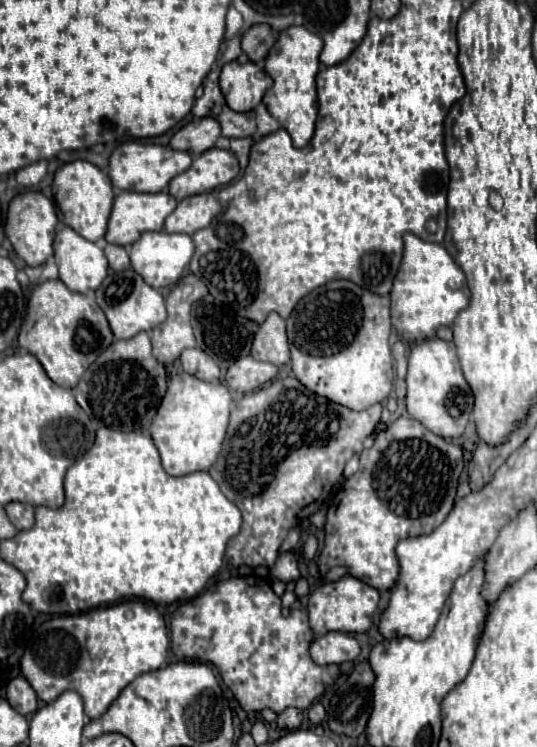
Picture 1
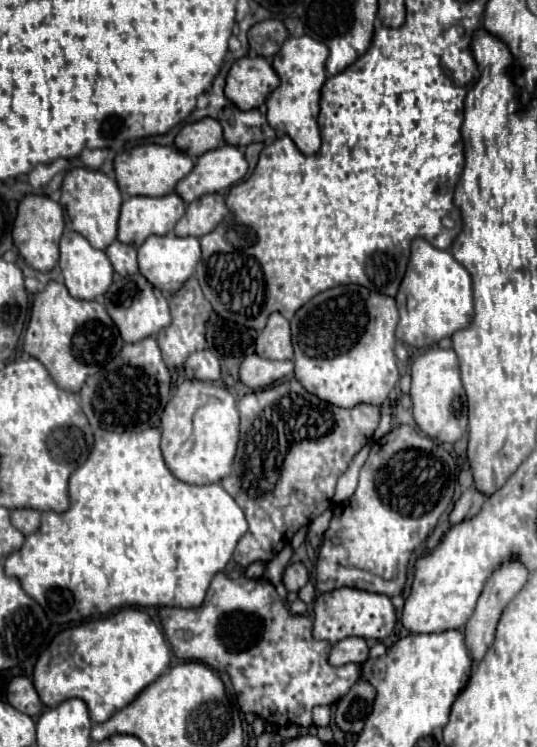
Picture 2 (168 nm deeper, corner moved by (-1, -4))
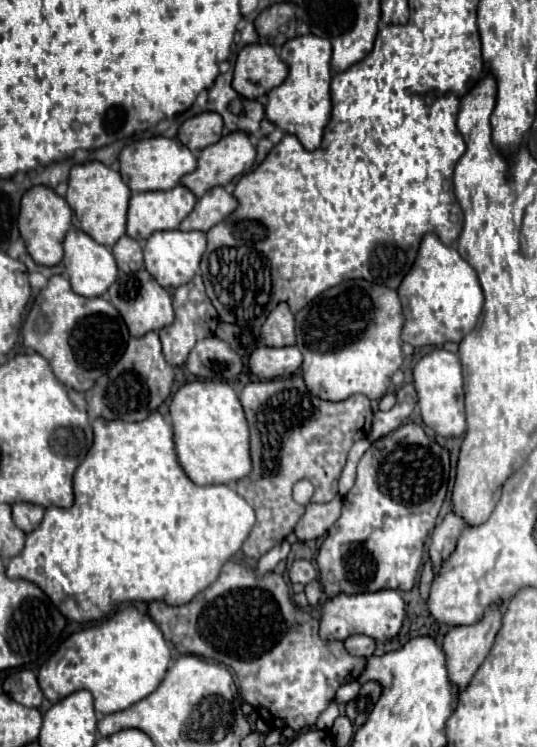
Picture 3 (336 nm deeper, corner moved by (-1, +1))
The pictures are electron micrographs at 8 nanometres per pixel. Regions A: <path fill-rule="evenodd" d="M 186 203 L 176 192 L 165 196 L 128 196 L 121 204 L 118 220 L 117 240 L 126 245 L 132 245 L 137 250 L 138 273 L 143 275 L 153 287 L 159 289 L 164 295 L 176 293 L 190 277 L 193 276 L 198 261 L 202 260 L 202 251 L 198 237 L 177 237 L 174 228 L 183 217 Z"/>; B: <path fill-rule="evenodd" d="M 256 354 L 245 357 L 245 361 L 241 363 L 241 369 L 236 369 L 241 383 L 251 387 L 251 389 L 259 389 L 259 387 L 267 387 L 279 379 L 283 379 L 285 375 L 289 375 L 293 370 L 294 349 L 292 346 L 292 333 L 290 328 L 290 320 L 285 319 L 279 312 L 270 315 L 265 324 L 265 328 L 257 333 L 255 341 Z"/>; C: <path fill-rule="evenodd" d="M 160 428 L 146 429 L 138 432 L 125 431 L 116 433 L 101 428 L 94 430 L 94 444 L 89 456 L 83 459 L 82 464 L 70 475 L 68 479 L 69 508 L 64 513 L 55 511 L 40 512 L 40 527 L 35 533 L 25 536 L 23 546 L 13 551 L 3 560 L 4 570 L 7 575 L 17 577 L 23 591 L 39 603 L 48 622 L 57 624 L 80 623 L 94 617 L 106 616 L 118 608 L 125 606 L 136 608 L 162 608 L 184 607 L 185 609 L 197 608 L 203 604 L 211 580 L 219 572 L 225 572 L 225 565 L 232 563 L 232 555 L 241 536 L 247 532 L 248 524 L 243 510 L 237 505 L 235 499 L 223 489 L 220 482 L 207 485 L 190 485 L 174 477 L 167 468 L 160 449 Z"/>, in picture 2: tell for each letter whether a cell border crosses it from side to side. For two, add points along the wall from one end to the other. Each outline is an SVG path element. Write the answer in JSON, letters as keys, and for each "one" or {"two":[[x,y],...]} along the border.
{"A":{"two":[[172,233],[151,234],[136,248]]},"B":{"two":[[257,355],[271,360],[291,360]]},"C":"one"}

